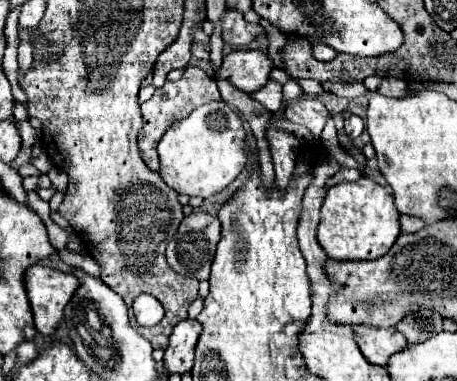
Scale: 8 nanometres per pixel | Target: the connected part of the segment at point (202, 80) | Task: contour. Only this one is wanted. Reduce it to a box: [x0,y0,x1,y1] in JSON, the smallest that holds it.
[139,66,221,170]

